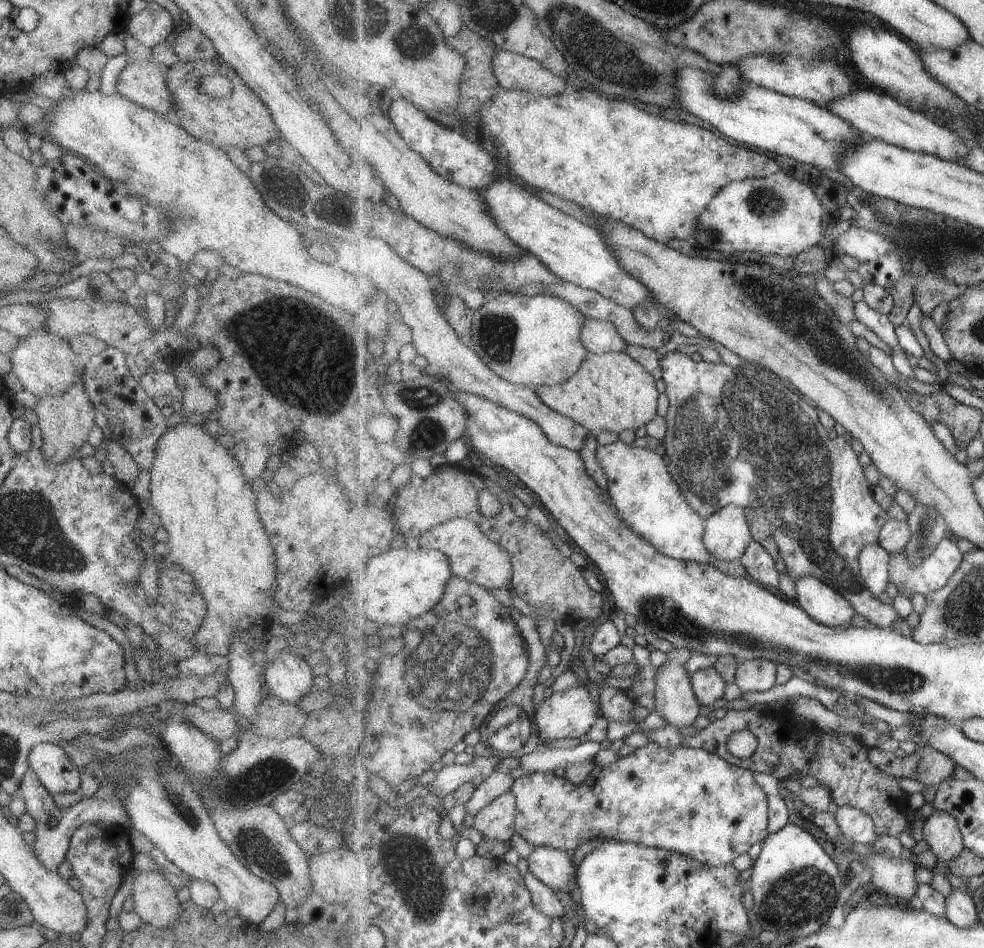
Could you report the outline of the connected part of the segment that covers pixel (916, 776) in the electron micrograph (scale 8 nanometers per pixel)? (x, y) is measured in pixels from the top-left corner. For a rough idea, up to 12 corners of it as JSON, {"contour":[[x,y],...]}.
{"contour":[[930,745],[897,758],[869,748],[869,760],[884,774],[939,787],[957,762]]}

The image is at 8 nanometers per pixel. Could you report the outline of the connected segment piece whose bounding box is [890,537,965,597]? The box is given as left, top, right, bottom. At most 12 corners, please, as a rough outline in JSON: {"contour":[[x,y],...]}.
{"contour":[[948,537],[923,562],[891,554],[890,582],[905,597],[929,596],[962,565]]}

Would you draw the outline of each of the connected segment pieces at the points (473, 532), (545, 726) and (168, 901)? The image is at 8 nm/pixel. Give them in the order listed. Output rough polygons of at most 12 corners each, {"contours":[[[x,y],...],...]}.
{"contours":[[[468,518],[435,526],[419,546],[447,554],[454,576],[511,590],[511,556]],[[581,684],[551,694],[533,716],[542,744],[587,735],[597,720]],[[136,872],[132,912],[157,929],[180,916],[160,872]]]}

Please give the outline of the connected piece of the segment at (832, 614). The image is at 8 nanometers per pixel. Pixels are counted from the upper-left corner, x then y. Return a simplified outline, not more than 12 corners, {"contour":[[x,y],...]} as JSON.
{"contour":[[817,576],[797,580],[797,602],[817,622],[850,626],[857,610]]}

